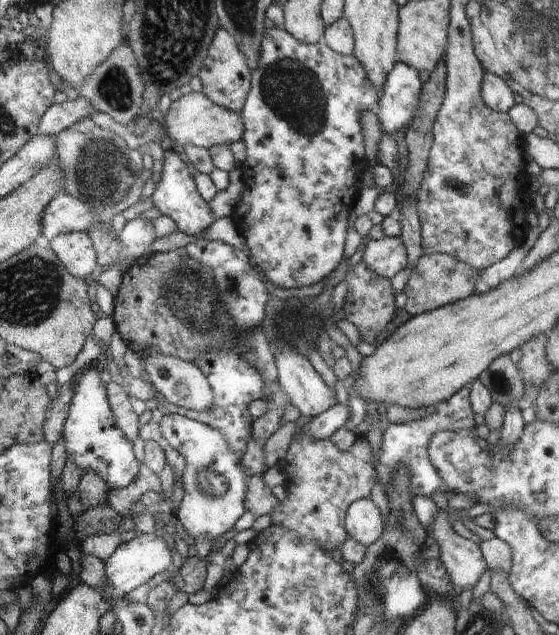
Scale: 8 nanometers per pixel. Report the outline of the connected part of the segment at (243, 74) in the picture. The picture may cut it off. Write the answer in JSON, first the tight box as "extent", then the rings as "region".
{"extent":[197,27,251,113],"region":[[[218,27],[197,75],[202,82],[202,95],[206,95],[212,103],[228,111],[240,113],[251,88],[251,69],[247,61],[248,59],[238,49],[238,43],[222,27]]]}

